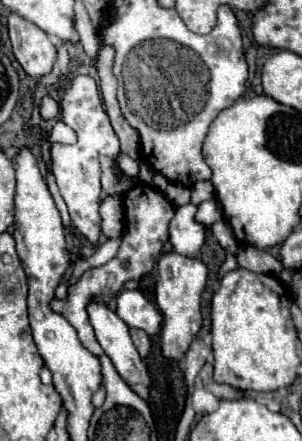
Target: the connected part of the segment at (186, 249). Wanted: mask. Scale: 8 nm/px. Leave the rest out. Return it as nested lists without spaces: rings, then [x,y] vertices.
[[[188,203],[176,207],[176,215],[170,223],[170,245],[174,253],[184,257],[200,258],[204,247],[204,227],[194,221],[196,205]]]

